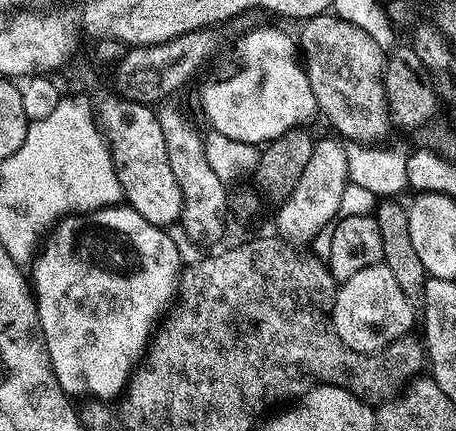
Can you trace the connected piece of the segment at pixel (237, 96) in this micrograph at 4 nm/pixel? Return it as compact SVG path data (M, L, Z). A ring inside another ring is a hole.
M260 25L247 32L232 44L226 59L218 58L212 64L213 72L205 79L201 87L201 111L209 118L208 126L224 137L229 137L242 145L270 143L275 137L293 130L294 127L307 123L307 119L318 114L317 98L311 89L302 60L299 58L299 47L285 31L277 27Z

